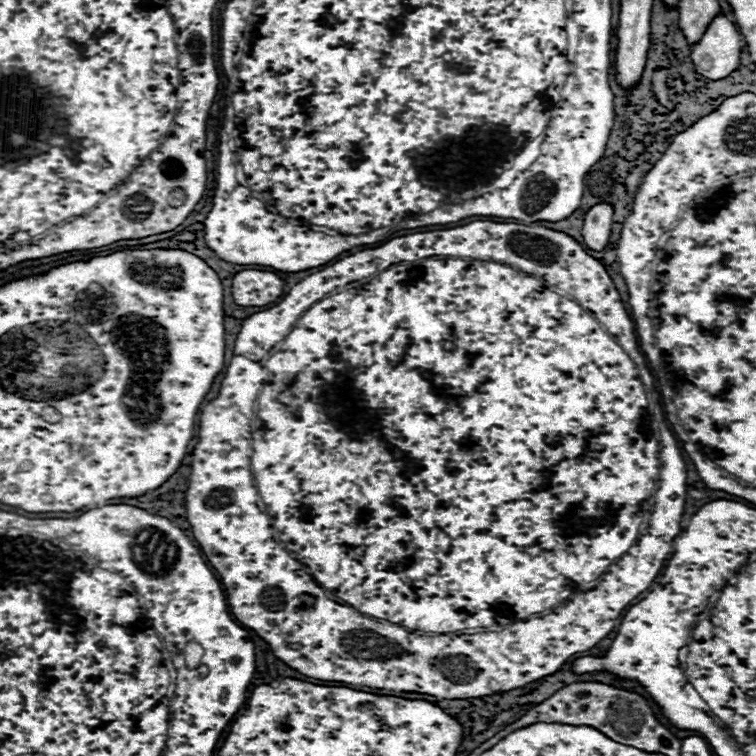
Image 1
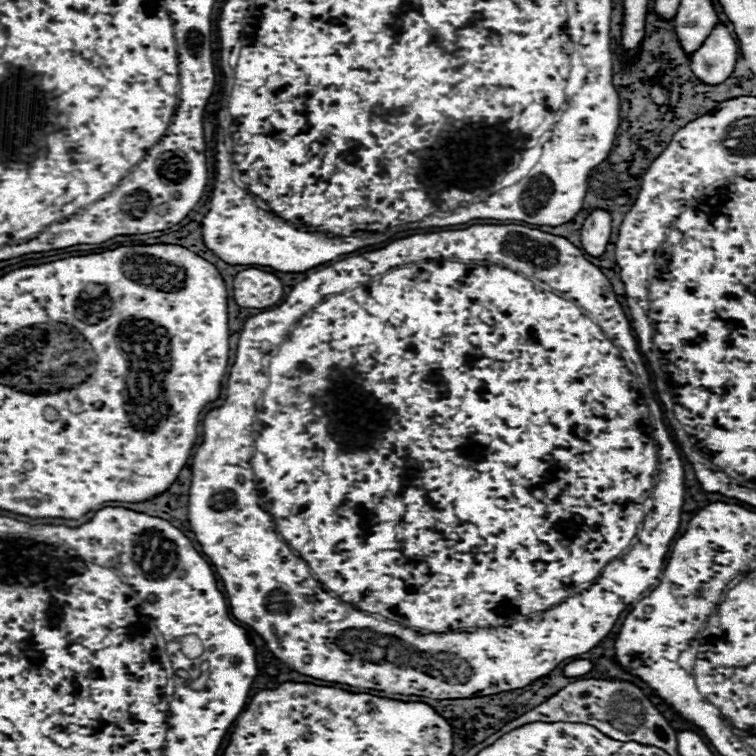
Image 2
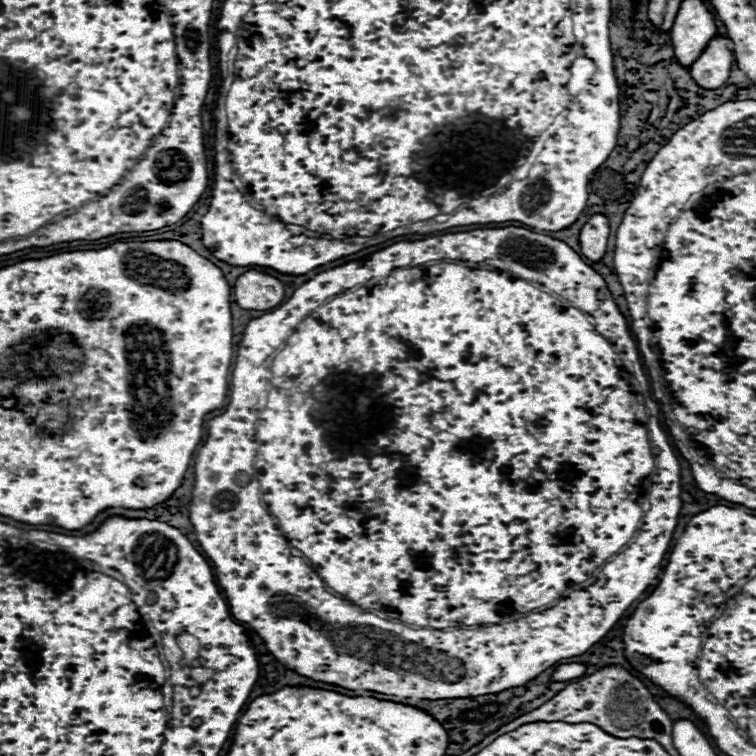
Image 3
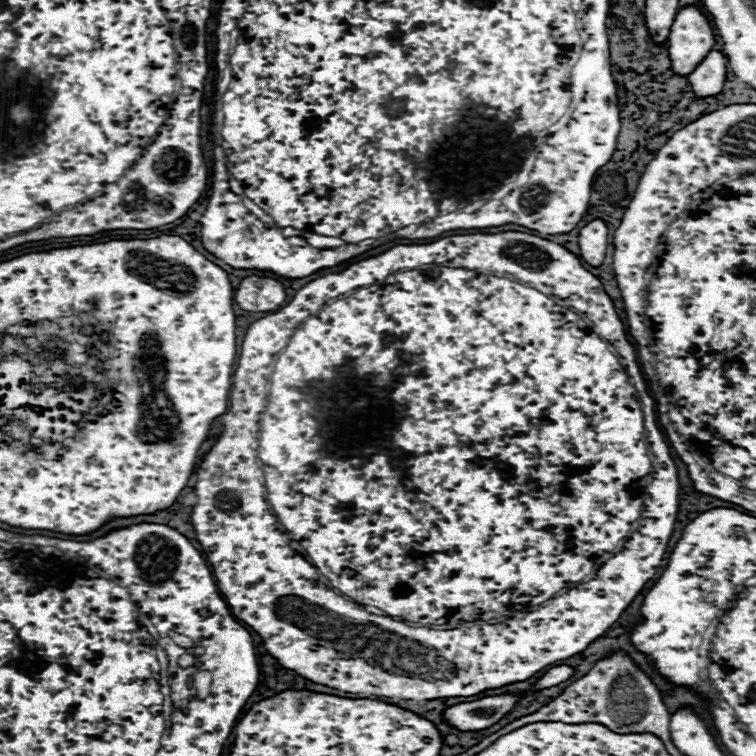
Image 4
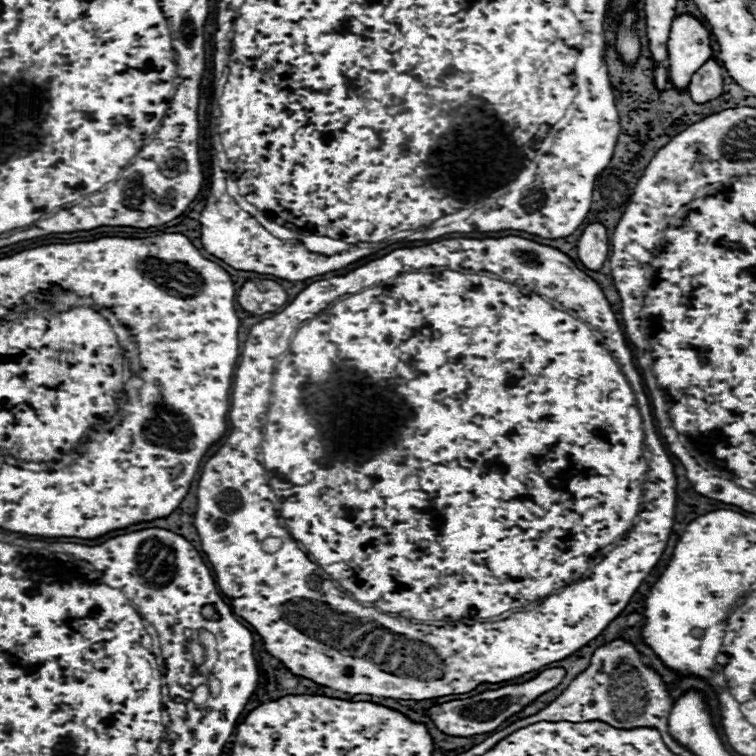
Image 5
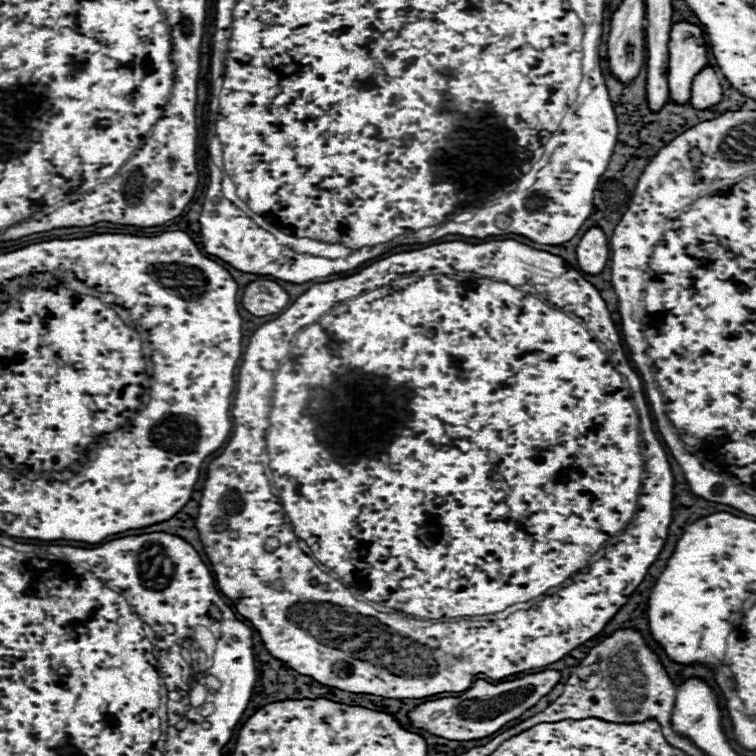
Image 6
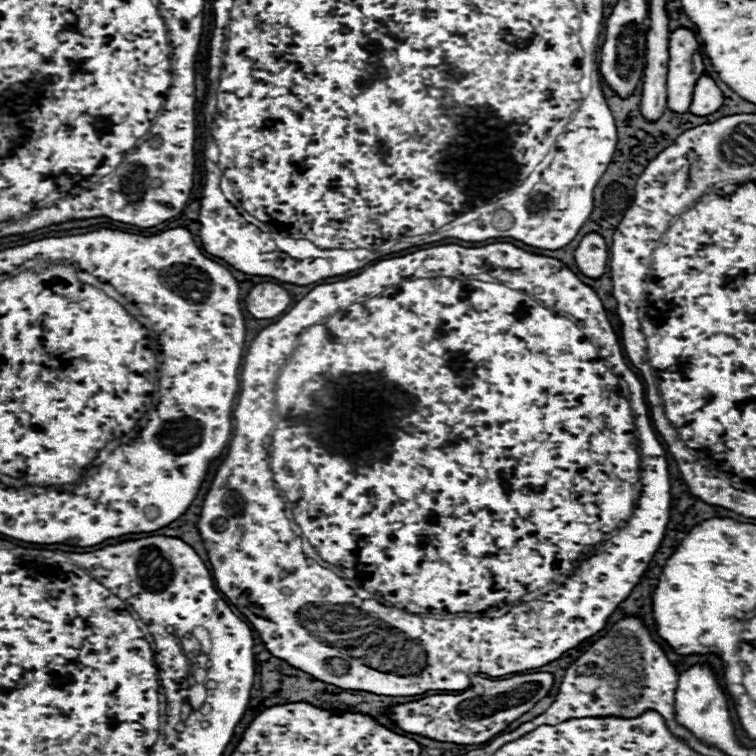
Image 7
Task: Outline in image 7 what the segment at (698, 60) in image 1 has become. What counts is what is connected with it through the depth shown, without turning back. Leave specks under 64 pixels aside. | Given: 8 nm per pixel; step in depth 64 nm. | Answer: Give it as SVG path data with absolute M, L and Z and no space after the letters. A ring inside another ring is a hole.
M702 76L694 88L690 112L694 116L708 116L714 114L722 106L722 92L710 76Z

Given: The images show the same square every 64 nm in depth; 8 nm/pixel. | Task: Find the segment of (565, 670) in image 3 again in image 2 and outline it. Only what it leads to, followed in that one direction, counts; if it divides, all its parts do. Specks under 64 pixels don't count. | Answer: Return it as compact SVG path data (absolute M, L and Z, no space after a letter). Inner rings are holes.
M574 660L574 662L570 662L562 668L562 674L566 678L578 678L578 676L584 676L586 672L590 672L590 670L592 670L590 660Z

